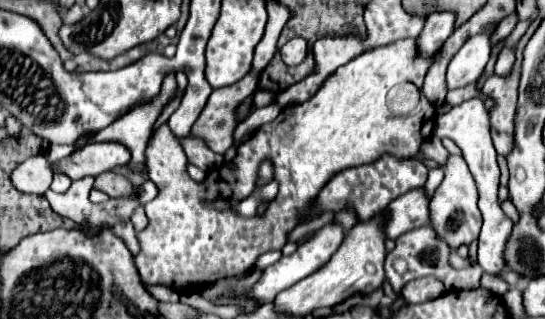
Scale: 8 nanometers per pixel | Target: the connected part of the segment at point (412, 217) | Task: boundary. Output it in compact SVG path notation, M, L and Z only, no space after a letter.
M410 190L408 194L402 194L400 198L392 200L388 204L390 220L386 224L386 236L396 240L400 234L420 228L428 224L430 210L428 210L430 198L426 196L426 190Z

